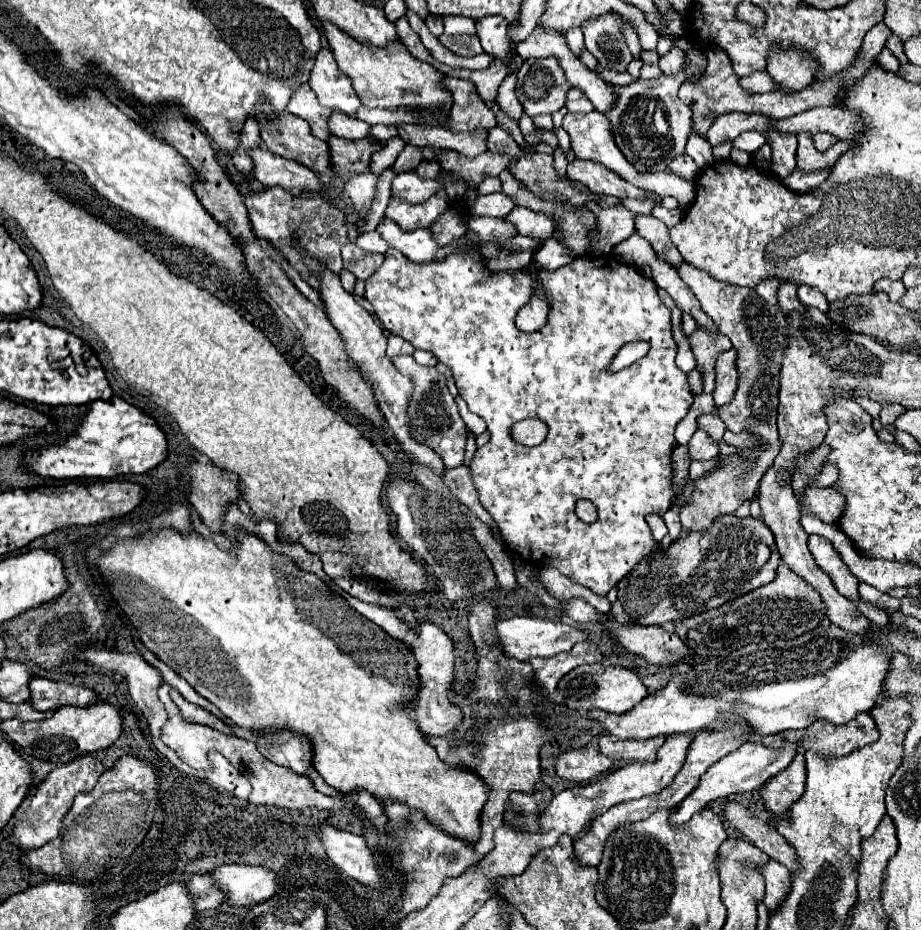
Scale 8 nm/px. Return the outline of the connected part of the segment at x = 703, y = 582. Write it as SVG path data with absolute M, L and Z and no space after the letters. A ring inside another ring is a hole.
M725 514L725 516L717 516L715 522L705 530L705 532L689 532L681 534L679 540L675 540L669 548L655 548L647 558L643 558L647 564L637 564L633 572L629 572L625 578L619 580L617 584L617 600L608 614L600 614L594 608L586 603L583 599L575 598L575 600L565 600L559 602L561 604L561 612L575 620L575 622L601 622L603 618L617 618L619 622L627 622L627 624L643 624L643 626L651 626L651 624L665 624L665 622L675 622L675 620L683 620L689 618L693 614L699 612L707 612L711 608L719 608L729 600L735 600L767 582L771 582L775 578L775 570L779 566L781 554L777 552L777 544L773 538L773 532L769 532L769 528L763 524L763 520L757 518L737 518L735 514ZM769 542L769 558L765 564L757 564L757 546Z

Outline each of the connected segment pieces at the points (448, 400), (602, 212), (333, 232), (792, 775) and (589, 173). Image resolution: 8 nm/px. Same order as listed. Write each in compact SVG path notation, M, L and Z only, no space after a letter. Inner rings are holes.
M397 356L391 360L395 368L407 376L413 378L415 382L415 392L409 404L409 416L411 416L411 434L433 448L435 452L443 454L443 462L447 468L455 468L463 464L465 456L465 444L467 444L467 426L463 424L461 416L457 414L457 404L445 384L445 376L439 374L435 368L419 366L413 356Z
M595 202L585 204L595 214L595 226L589 230L589 252L587 254L609 254L611 248L635 232L633 214L619 206L599 208Z
M265 188L253 196L245 196L245 206L249 210L253 232L259 240L267 242L271 248L281 252L285 260L301 274L301 278L313 286L319 288L321 280L311 272L305 264L303 254L307 252L311 258L315 258L325 268L331 268L331 272L339 274L343 270L343 258L341 248L343 244L355 242L359 232L357 226L347 222L343 212L339 212L335 206L331 206L321 194L303 194L303 196L291 196L283 188Z
M795 754L793 762L763 786L763 802L773 814L785 814L787 808L803 794L805 756Z
M571 160L567 166L567 176L571 180L577 180L593 194L611 194L617 198L651 198L657 206L661 204L661 196L655 192L647 192L641 188L635 188L633 184L627 184L621 176L615 176L609 168L603 168L601 164L587 162L587 160Z

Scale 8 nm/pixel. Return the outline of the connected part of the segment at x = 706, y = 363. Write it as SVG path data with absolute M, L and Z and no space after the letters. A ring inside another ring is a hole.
M695 330L689 336L689 346L691 346L691 352L695 356L697 368L703 374L703 392L711 394L715 388L716 374L713 372L715 356L719 356L719 352L723 352L723 350L729 350L731 342L723 334L711 336L705 330Z

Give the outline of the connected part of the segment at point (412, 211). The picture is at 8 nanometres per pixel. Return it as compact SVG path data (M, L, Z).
M437 192L427 204L421 204L419 208L415 208L415 206L399 208L399 204L401 204L401 200L391 200L385 216L391 218L395 224L399 224L399 228L405 232L411 232L417 228L431 228L433 222L443 212L449 210L447 196L443 196L443 192Z

